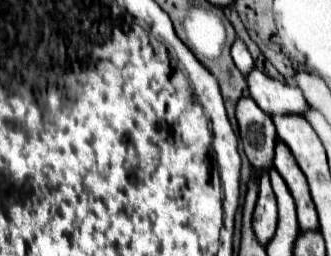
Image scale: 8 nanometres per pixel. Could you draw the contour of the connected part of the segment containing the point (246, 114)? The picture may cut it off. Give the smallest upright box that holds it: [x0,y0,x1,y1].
[235,98,277,170]

